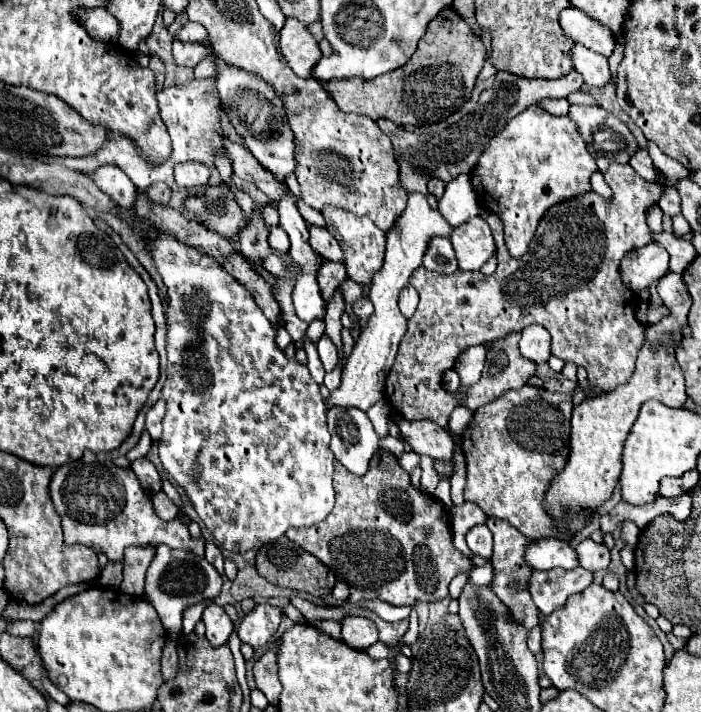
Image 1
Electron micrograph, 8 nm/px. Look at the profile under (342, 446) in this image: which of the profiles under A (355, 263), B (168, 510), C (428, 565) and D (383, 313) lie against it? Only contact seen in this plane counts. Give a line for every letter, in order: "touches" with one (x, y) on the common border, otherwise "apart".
A: apart
B: apart
C: touches (354, 473)
D: touches (347, 406)

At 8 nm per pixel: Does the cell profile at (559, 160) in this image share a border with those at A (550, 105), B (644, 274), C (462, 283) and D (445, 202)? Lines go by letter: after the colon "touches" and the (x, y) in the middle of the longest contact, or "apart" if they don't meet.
A: touches (551, 113)
B: apart
C: touches (536, 227)
D: touches (474, 192)

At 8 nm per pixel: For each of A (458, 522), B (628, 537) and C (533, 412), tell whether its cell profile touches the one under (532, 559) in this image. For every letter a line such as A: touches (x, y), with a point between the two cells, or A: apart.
A: apart
B: apart
C: touches (551, 537)

